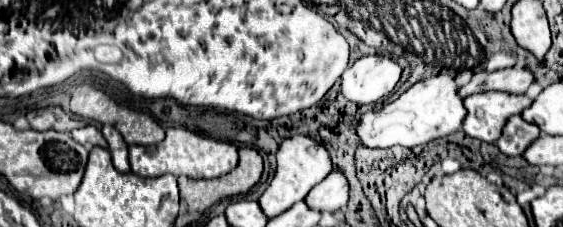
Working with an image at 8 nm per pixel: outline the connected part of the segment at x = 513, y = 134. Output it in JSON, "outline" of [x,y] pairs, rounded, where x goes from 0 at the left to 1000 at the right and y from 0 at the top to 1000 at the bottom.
{"outline":[[[908,511],[893,555],[883,652],[901,687],[925,687],[936,643],[957,599],[957,564],[925,529],[925,511]]]}

